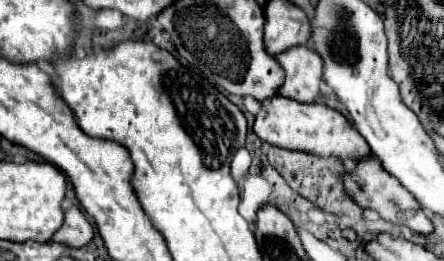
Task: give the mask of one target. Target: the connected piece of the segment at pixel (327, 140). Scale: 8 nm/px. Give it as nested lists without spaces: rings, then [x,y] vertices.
[[[274,95],[274,99],[266,99],[262,103],[262,109],[254,121],[254,133],[270,145],[278,145],[290,151],[306,151],[318,157],[338,157],[342,161],[344,159],[358,161],[372,155],[366,139],[362,139],[362,135],[340,111],[320,103],[298,103],[282,95]]]

